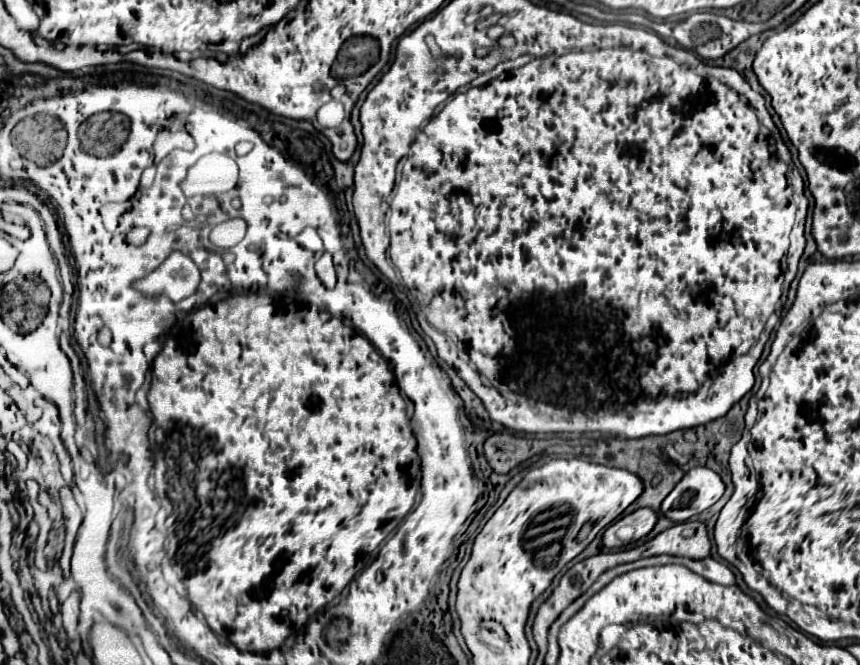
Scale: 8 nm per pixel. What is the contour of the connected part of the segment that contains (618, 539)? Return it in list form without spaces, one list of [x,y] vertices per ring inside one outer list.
[[[638,508],[632,514],[616,520],[604,532],[604,546],[606,548],[622,548],[630,542],[644,538],[656,524],[658,514],[652,508]]]

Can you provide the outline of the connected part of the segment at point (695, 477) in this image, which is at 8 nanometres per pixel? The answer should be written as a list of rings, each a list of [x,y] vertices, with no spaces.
[[[692,468],[664,498],[660,512],[674,520],[684,522],[694,514],[710,508],[724,494],[722,478],[710,468]]]

